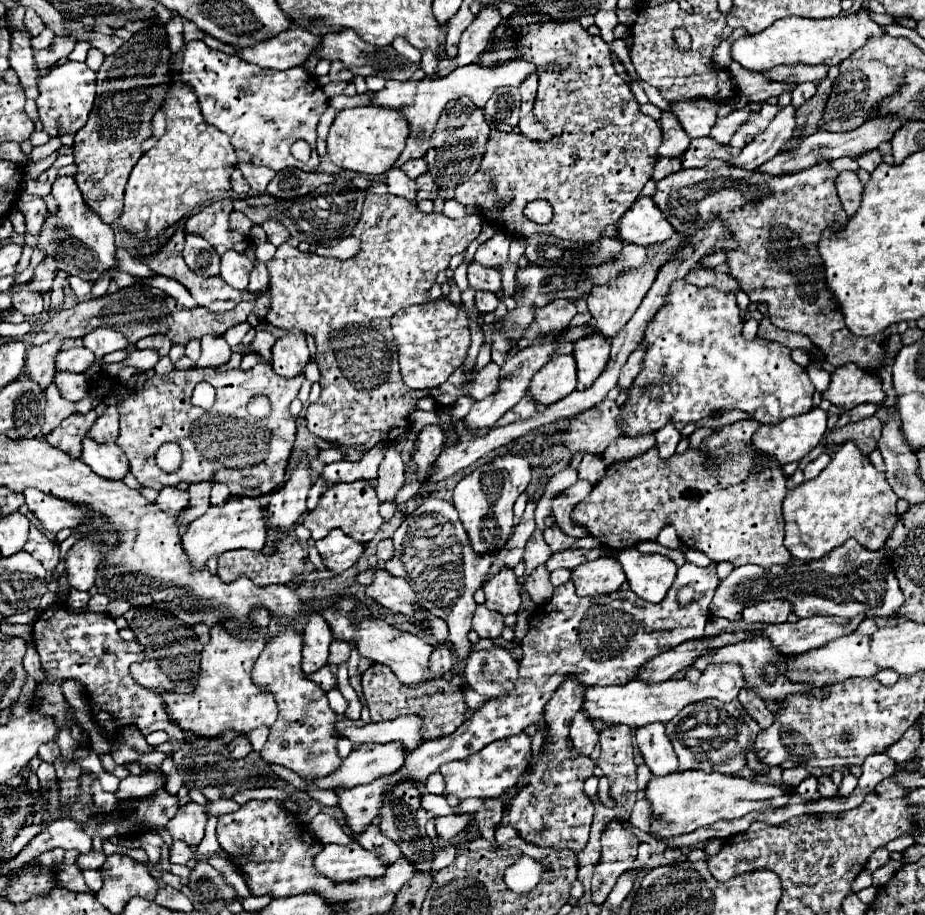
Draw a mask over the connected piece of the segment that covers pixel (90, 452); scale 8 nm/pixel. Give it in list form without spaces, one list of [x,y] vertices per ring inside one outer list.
[[[84,438],[82,462],[88,464],[98,476],[108,480],[122,480],[130,472],[130,462],[116,444],[100,446],[90,438]]]

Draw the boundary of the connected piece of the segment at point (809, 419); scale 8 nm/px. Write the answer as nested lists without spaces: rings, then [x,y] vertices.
[[[812,408],[808,414],[804,414],[800,418],[786,418],[784,422],[776,424],[776,426],[760,426],[756,430],[756,434],[752,436],[754,452],[762,458],[774,458],[780,466],[784,466],[788,462],[800,462],[824,438],[826,420],[828,420],[828,416],[824,410]]]

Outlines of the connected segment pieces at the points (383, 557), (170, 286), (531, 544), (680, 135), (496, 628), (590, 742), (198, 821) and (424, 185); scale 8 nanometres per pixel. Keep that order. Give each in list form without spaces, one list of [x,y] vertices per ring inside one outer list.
[[[388,538],[388,540],[384,540],[384,544],[378,544],[380,548],[378,548],[378,564],[382,566],[384,562],[388,562],[392,556],[394,556],[394,544],[392,544],[392,540]]]
[[[154,276],[154,278],[146,278],[146,280],[142,280],[142,284],[164,290],[168,296],[172,296],[174,300],[178,300],[182,306],[188,306],[188,308],[198,306],[196,300],[190,296],[190,292],[188,292],[178,280],[172,280],[172,278],[166,278],[166,276]]]
[[[534,530],[534,534],[530,536],[530,540],[526,542],[526,552],[524,552],[524,562],[526,562],[526,572],[524,572],[524,578],[540,564],[544,564],[548,558],[552,556],[552,550],[550,546],[544,542],[544,536],[542,536],[542,530]]]
[[[662,112],[660,118],[660,128],[664,134],[664,140],[658,148],[658,156],[680,156],[686,152],[686,148],[690,146],[690,138],[688,134],[684,134],[684,130],[680,130],[680,126],[676,126],[676,118],[672,118],[672,114]]]
[[[482,604],[476,608],[472,630],[478,632],[480,638],[498,638],[504,628],[504,616],[496,612],[488,612],[488,608]]]
[[[578,712],[574,718],[572,718],[572,724],[570,724],[570,738],[572,738],[572,744],[574,748],[584,754],[584,756],[590,756],[592,748],[596,746],[598,742],[598,730],[594,728],[594,724],[582,716],[582,712]]]
[[[188,802],[178,808],[174,818],[168,822],[168,832],[174,840],[182,840],[186,844],[200,844],[204,838],[204,806],[196,802]]]
[[[424,174],[424,176],[420,176],[418,180],[416,180],[416,184],[418,184],[418,196],[416,196],[416,200],[420,202],[420,200],[424,200],[424,198],[436,198],[436,182],[432,180],[432,176],[430,174]]]

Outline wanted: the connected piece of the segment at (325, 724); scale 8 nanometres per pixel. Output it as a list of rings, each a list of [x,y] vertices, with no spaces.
[[[284,630],[280,636],[270,640],[252,670],[252,682],[268,690],[278,704],[278,718],[270,726],[268,742],[264,744],[260,756],[268,764],[280,764],[290,768],[302,778],[324,778],[336,772],[342,758],[336,752],[338,738],[332,734],[336,722],[336,712],[328,706],[326,692],[310,682],[300,668],[302,660],[302,636],[294,630]]]

